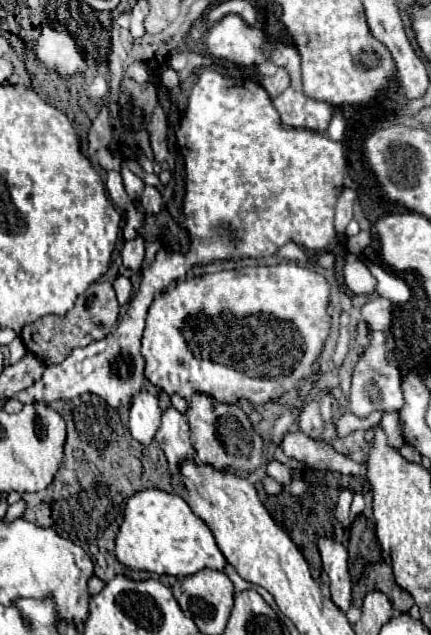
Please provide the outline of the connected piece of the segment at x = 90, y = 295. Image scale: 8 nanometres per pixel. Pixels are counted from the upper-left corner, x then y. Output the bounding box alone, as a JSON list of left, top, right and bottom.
[21,281,119,365]

